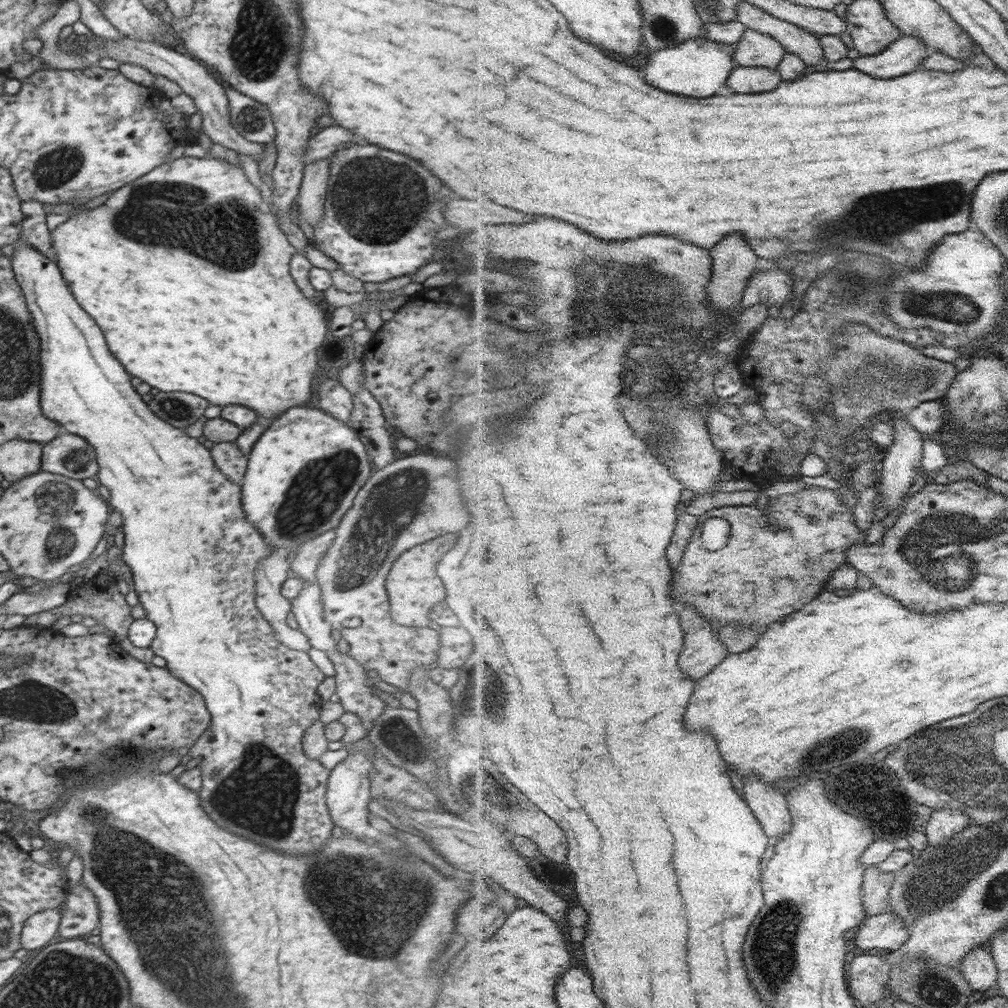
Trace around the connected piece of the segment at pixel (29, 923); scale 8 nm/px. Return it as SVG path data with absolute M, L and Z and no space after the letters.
M46 909L29 916L23 924L21 948L34 951L34 948L43 948L56 936L61 922L60 909Z

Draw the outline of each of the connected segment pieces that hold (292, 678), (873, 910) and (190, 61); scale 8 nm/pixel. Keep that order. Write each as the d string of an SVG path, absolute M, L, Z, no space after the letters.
M20 239L17 242L18 246L10 257L10 262L14 271L14 278L21 286L22 294L26 299L26 307L28 307L28 313L32 319L31 323L34 324L40 340L41 411L50 420L61 424L63 432L82 436L94 447L99 468L95 479L99 485L106 486L110 491L108 500L110 509L117 510L122 516L124 546L120 551L123 560L132 570L134 590L138 595L139 603L145 610L145 617L151 620L157 628L150 648L155 656L160 656L166 660L167 670L175 678L195 688L203 696L207 710L210 710L209 727L199 736L189 751L191 758L202 758L197 765L202 771L202 787L198 790L202 806L206 814L218 826L226 828L228 832L234 832L238 836L244 836L248 840L254 840L254 842L268 846L268 848L274 848L274 850L282 850L282 852L290 852L290 854L310 854L310 852L314 852L314 850L318 850L328 843L332 828L335 827L325 799L331 770L326 769L319 760L310 759L306 756L301 743L305 730L310 726L310 720L306 720L300 710L308 708L316 702L322 702L321 696L317 693L317 688L325 680L325 676L308 657L307 652L294 651L280 643L275 630L262 616L255 604L254 570L257 567L257 562L271 553L271 547L267 545L261 532L246 518L246 513L242 508L241 485L236 484L219 471L208 448L197 442L196 438L190 437L186 430L174 428L174 425L158 418L150 410L148 404L142 401L141 395L132 388L128 372L110 354L100 328L94 324L94 320L86 312L82 312L82 308L74 300L74 296L70 294L58 265L26 242L22 242Z
M872 866L866 871L864 897L870 917L893 910L891 892L897 875L894 872L884 872L878 866Z
M85 37L66 39L60 44L56 42L54 45L62 51L68 52L68 54L76 54L82 57L84 52L92 52L92 54L101 56L101 58L113 58L119 63L136 64L136 66L142 66L142 68L146 68L156 76L160 75L169 78L172 82L176 82L183 92L193 98L194 104L197 106L197 112L203 116L202 130L212 140L213 144L221 144L230 150L235 150L237 153L252 156L258 162L266 156L266 145L246 140L229 123L229 100L226 96L225 88L214 79L214 76L206 71L206 65L196 60L196 58L178 53L174 49L155 43L152 40L138 41L131 37L123 37L120 40Z

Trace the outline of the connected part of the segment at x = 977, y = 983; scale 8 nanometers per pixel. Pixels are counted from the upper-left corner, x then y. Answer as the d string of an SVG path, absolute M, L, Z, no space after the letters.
M988 943L974 948L965 957L959 969L967 978L972 990L984 992L997 984L997 966Z

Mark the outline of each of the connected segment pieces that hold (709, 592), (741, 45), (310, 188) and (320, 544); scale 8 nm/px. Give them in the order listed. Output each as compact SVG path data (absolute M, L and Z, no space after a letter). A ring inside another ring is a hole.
M812 485L801 493L772 498L766 509L756 505L725 506L699 516L700 526L696 529L690 548L680 568L674 570L674 594L678 605L686 607L689 604L697 608L698 612L711 618L719 628L729 622L741 622L744 626L757 626L764 632L780 619L801 611L828 590L834 572L849 562L849 548L868 542L865 530L856 526L854 509L848 508L845 501L846 498L832 489ZM714 517L724 517L732 523L731 541L722 552L698 554L698 544L702 544L702 528L707 520Z
M748 29L745 37L735 45L735 58L739 66L778 68L787 55L787 48L772 35Z
M322 158L305 166L303 182L297 197L300 218L316 227L325 216L324 204L326 188L328 188L328 166L327 158Z
M332 529L299 544L294 550L296 557L291 562L291 570L296 573L296 576L304 581L317 583L315 570L323 554L328 550L335 538L336 533Z

